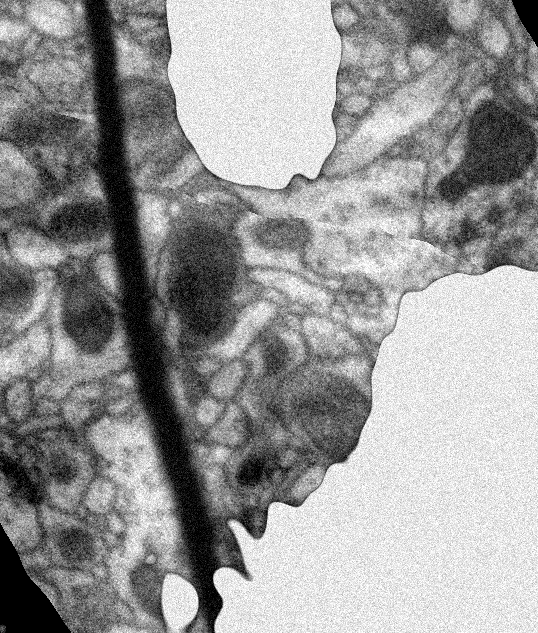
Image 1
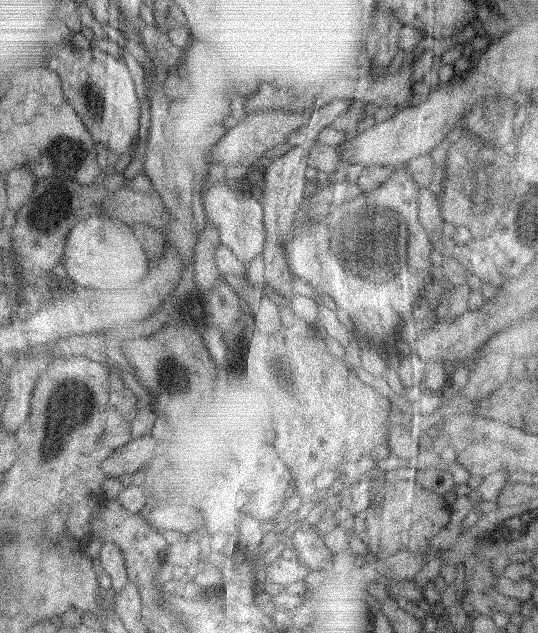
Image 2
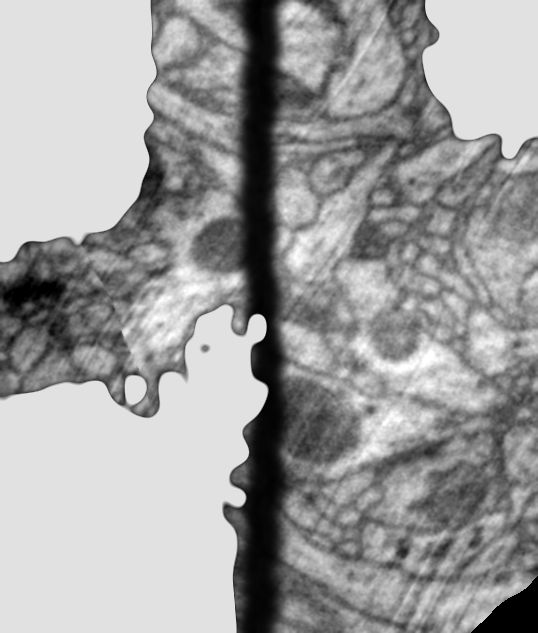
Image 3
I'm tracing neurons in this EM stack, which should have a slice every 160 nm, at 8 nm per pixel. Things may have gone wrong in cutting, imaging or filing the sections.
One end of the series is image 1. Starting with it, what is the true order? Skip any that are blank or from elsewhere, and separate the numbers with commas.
1, 2, 3

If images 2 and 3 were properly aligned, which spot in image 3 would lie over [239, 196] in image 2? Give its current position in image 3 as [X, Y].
[346, 249]

